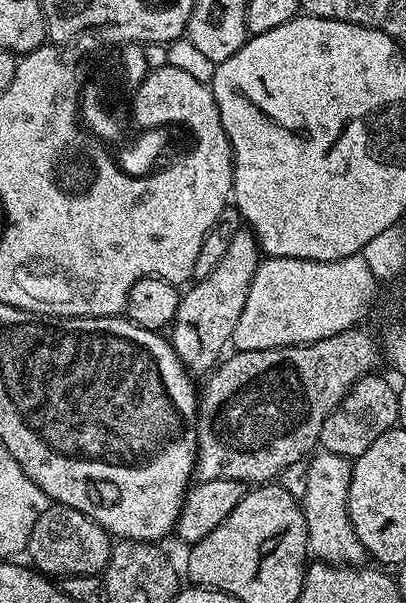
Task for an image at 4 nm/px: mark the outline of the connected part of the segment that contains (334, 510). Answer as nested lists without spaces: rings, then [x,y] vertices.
[[[323,451],[317,452],[306,465],[302,508],[308,532],[309,554],[315,560],[327,561],[330,565],[360,567],[365,564],[366,554],[348,514],[351,474],[352,461],[349,458]]]

